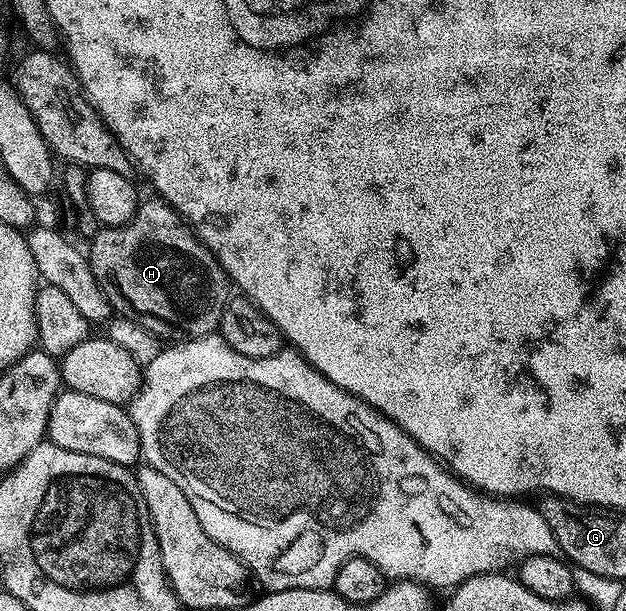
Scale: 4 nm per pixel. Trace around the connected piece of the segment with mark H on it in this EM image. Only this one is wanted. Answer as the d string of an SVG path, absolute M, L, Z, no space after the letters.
M142 200L126 225L101 227L93 233L87 248L91 271L114 310L123 317L136 314L156 337L188 339L217 333L231 296L229 276L185 218L166 201L152 200Z

